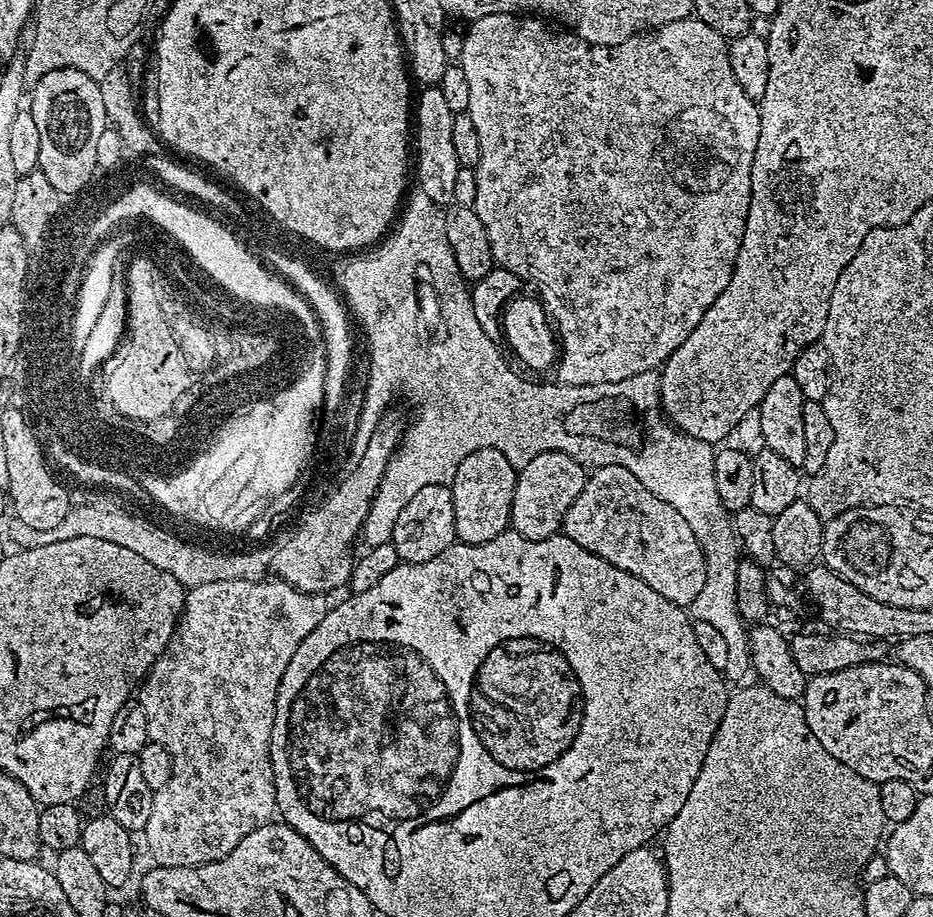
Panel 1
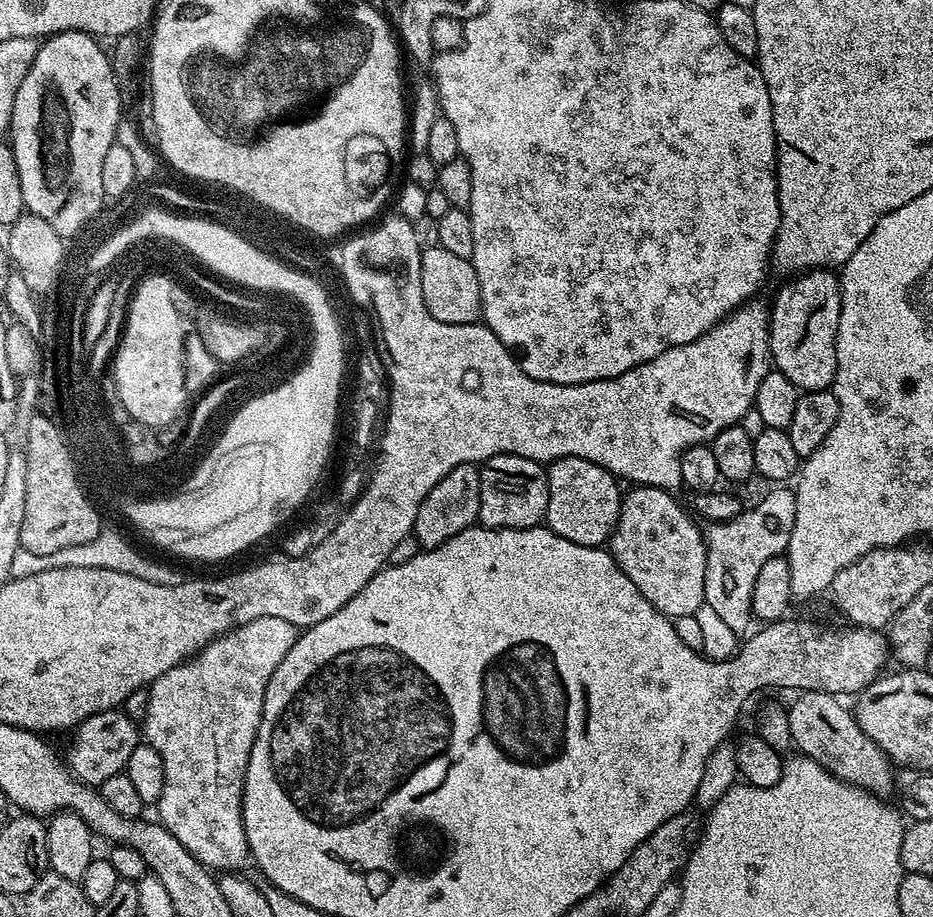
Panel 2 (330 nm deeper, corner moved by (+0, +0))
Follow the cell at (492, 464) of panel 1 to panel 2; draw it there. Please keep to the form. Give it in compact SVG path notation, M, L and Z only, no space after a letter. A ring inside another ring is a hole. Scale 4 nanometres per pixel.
M501 452L483 461L480 468L480 519L485 528L534 528L545 523L548 514L548 473L539 460L527 460Z

